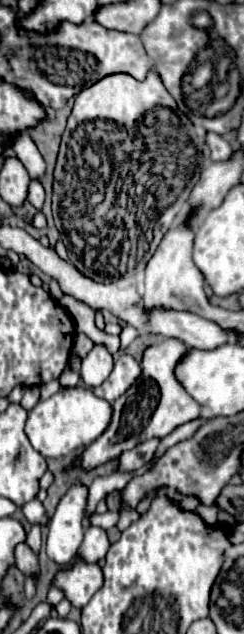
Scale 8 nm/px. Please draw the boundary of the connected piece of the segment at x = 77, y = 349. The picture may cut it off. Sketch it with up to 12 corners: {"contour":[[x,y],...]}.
{"contour":[[77,333],[73,341],[73,351],[85,357],[93,347],[85,333]]}

